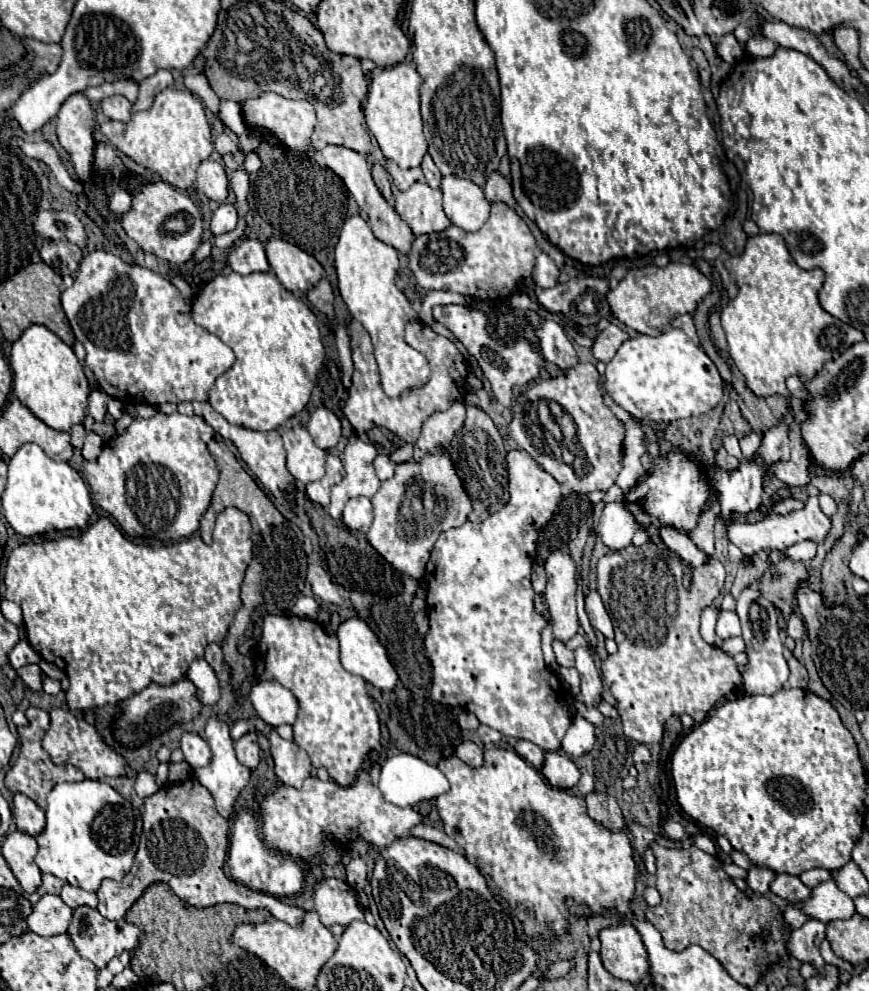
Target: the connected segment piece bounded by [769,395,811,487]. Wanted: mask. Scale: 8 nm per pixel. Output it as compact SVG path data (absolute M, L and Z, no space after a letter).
M791 395L789 407L795 412L795 418L790 424L790 449L791 457L789 461L781 461L770 466L770 472L777 475L783 483L789 487L805 487L811 483L811 473L809 473L809 451L803 443L799 423L806 420L806 413L803 409L803 403L798 398Z

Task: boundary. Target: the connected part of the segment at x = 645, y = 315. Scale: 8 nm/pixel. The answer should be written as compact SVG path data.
M669 263L667 267L649 265L645 269L631 269L627 277L609 291L609 305L613 315L627 327L645 333L661 335L671 327L677 315L693 315L697 303L711 293L711 281L693 265Z

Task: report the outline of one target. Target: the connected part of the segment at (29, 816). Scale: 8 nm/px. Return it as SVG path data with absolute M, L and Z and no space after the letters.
M15 795L13 819L17 829L31 837L37 837L45 829L45 811L25 795Z

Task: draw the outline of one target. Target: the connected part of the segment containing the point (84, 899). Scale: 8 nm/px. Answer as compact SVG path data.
M65 885L65 887L61 889L61 899L63 899L71 909L77 909L77 907L81 907L81 905L97 907L97 895L95 895L95 893L83 891L83 889L73 887L73 885Z

